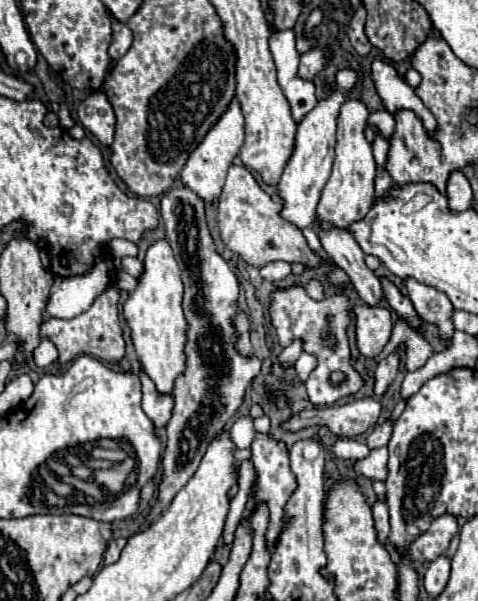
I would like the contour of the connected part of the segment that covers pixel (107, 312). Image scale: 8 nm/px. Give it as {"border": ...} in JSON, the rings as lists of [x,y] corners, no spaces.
{"border":[[[110,286],[106,292],[102,292],[96,302],[90,306],[88,312],[72,318],[72,320],[48,320],[40,328],[40,336],[50,338],[58,348],[58,366],[72,362],[72,358],[80,354],[96,356],[108,364],[118,364],[124,358],[124,340],[122,330],[118,324],[118,290]]]}

